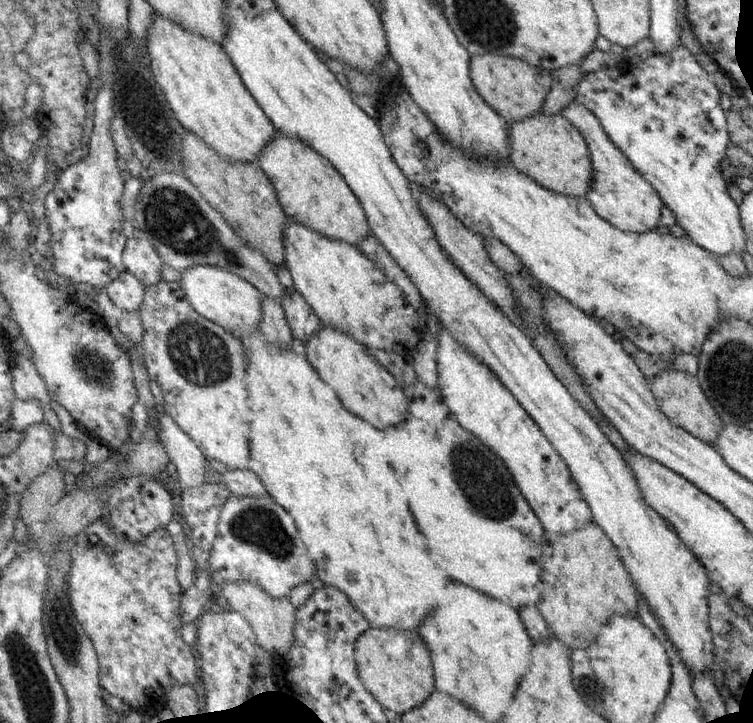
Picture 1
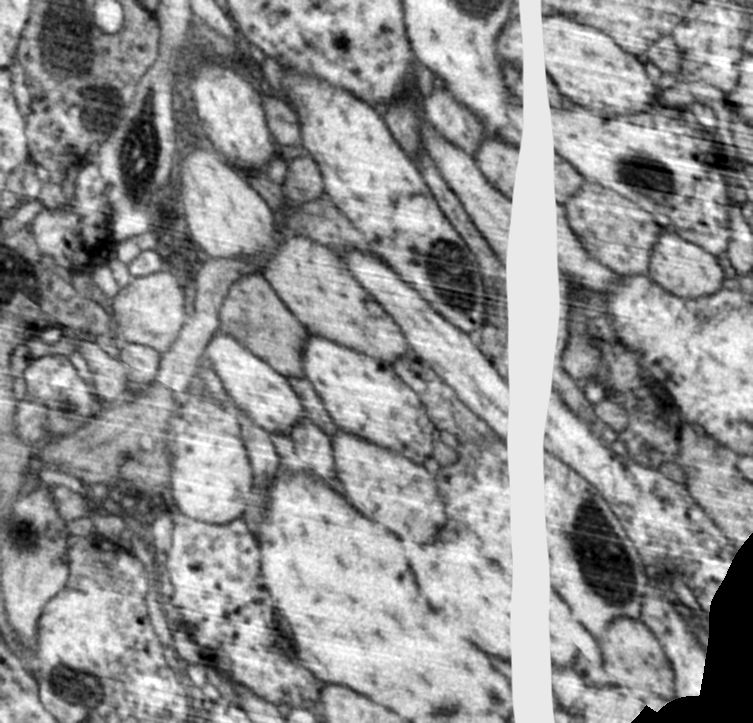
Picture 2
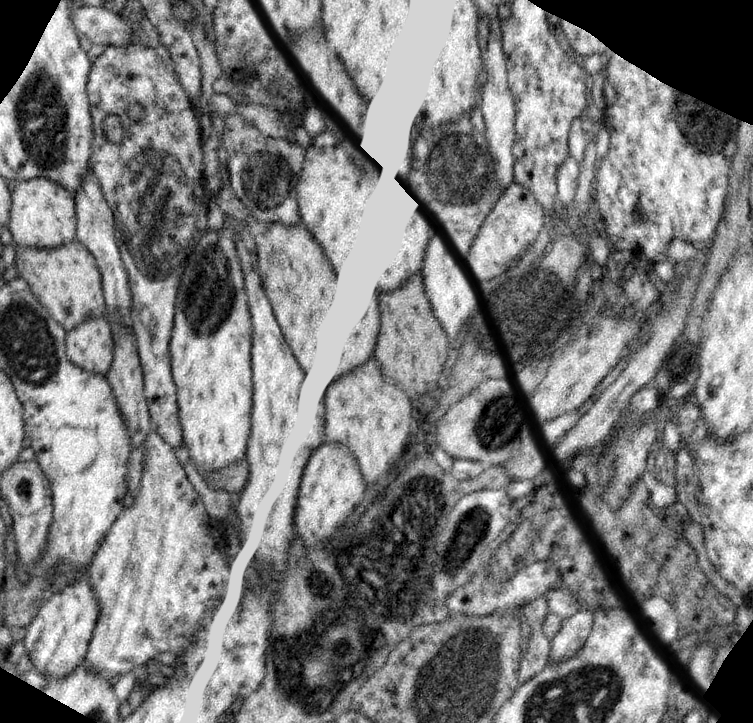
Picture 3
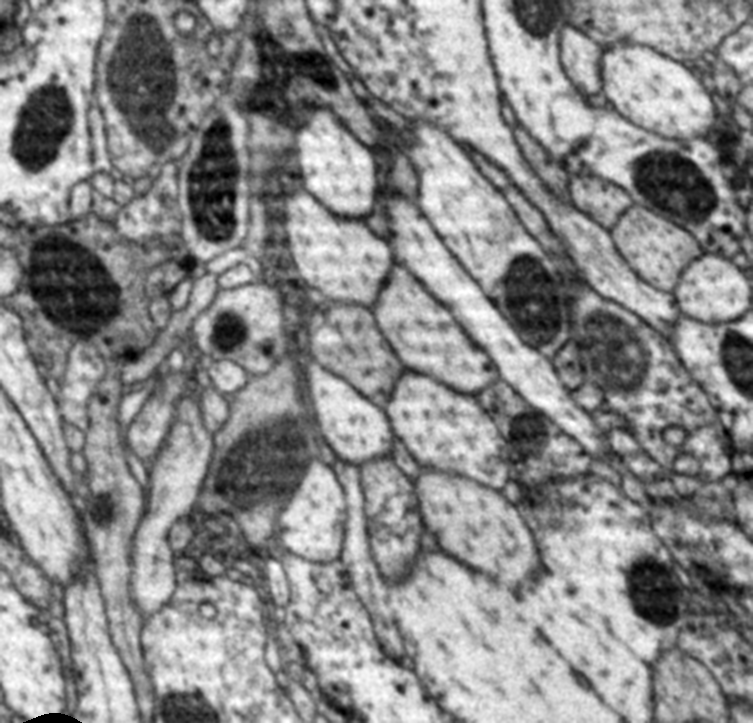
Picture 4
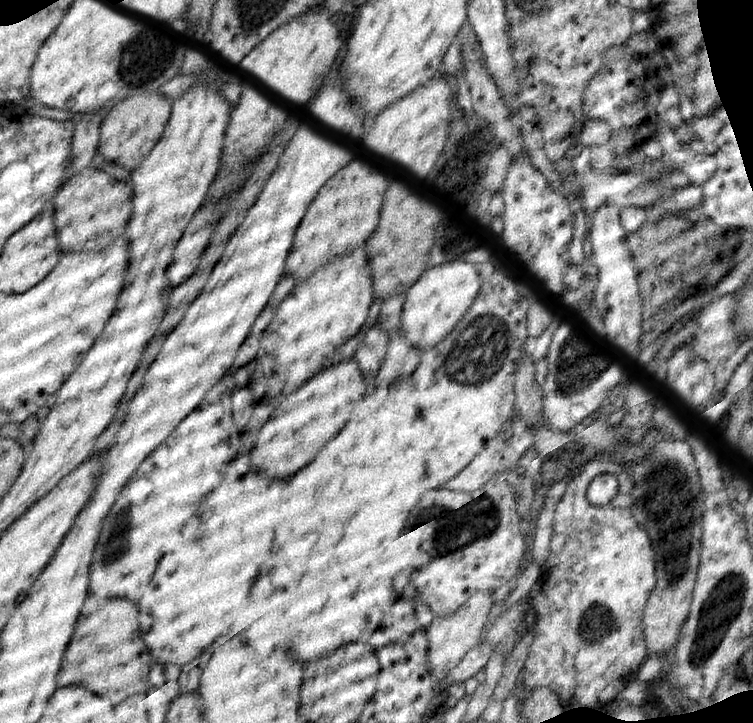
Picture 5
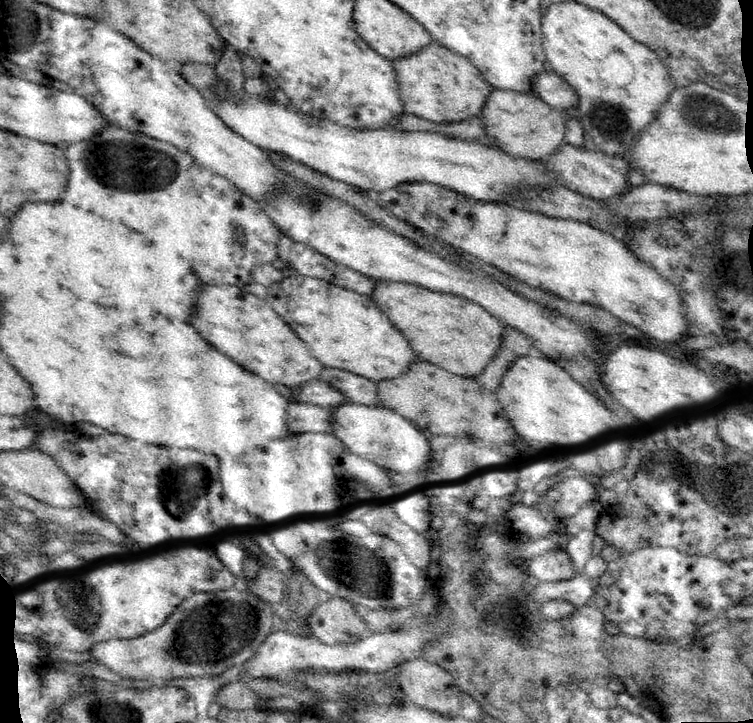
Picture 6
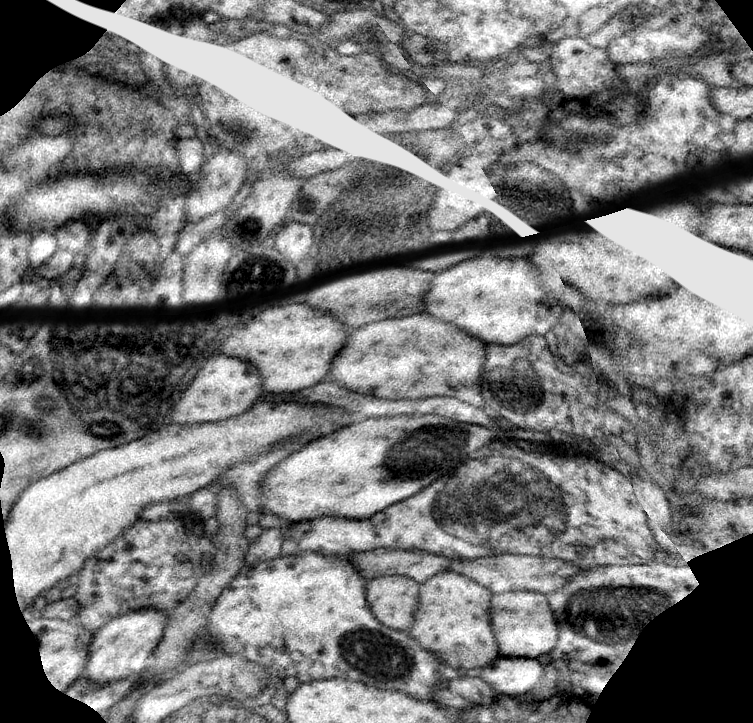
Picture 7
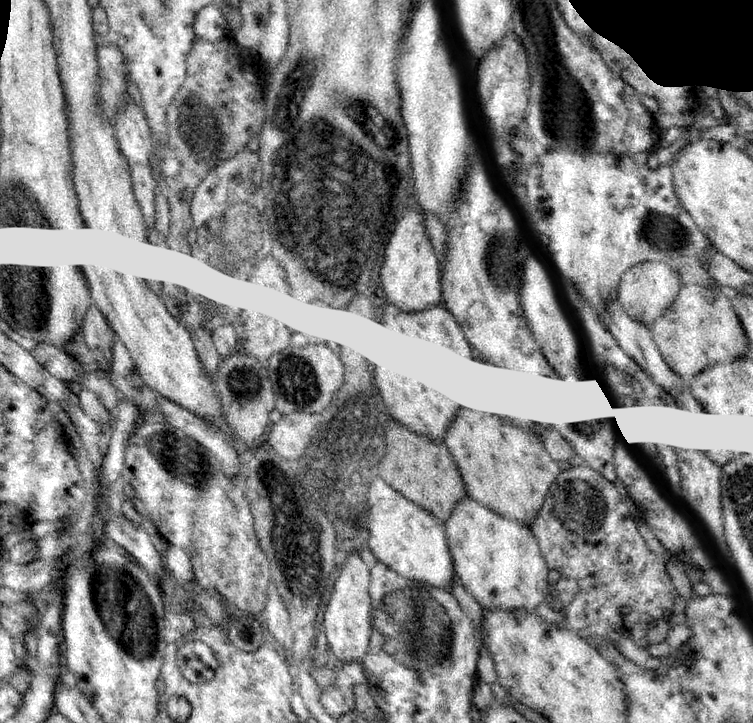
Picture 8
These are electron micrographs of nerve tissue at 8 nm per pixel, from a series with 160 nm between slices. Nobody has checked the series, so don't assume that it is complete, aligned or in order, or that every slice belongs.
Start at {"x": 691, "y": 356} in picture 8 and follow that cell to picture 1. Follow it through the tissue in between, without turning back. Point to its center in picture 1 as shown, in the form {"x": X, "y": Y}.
{"x": 549, "y": 149}

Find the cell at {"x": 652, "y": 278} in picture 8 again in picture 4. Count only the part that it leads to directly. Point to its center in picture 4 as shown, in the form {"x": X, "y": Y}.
{"x": 603, "y": 203}

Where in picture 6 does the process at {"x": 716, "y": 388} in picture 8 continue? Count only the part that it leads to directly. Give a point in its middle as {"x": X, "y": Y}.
{"x": 392, "y": 34}

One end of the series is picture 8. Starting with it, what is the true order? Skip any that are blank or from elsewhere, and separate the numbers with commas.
8, 7, 3, 4, 2, 6, 5, 1

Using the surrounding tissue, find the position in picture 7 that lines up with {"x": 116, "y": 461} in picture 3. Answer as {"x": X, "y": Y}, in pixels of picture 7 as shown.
{"x": 261, "y": 591}

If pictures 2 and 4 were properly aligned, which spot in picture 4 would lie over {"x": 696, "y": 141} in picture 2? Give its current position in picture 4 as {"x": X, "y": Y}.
{"x": 737, "y": 153}

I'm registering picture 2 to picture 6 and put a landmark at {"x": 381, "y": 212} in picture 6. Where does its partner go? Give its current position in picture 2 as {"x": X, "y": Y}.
{"x": 452, "y": 310}

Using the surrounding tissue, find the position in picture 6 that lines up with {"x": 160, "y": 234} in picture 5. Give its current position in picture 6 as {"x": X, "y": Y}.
{"x": 435, "y": 163}

